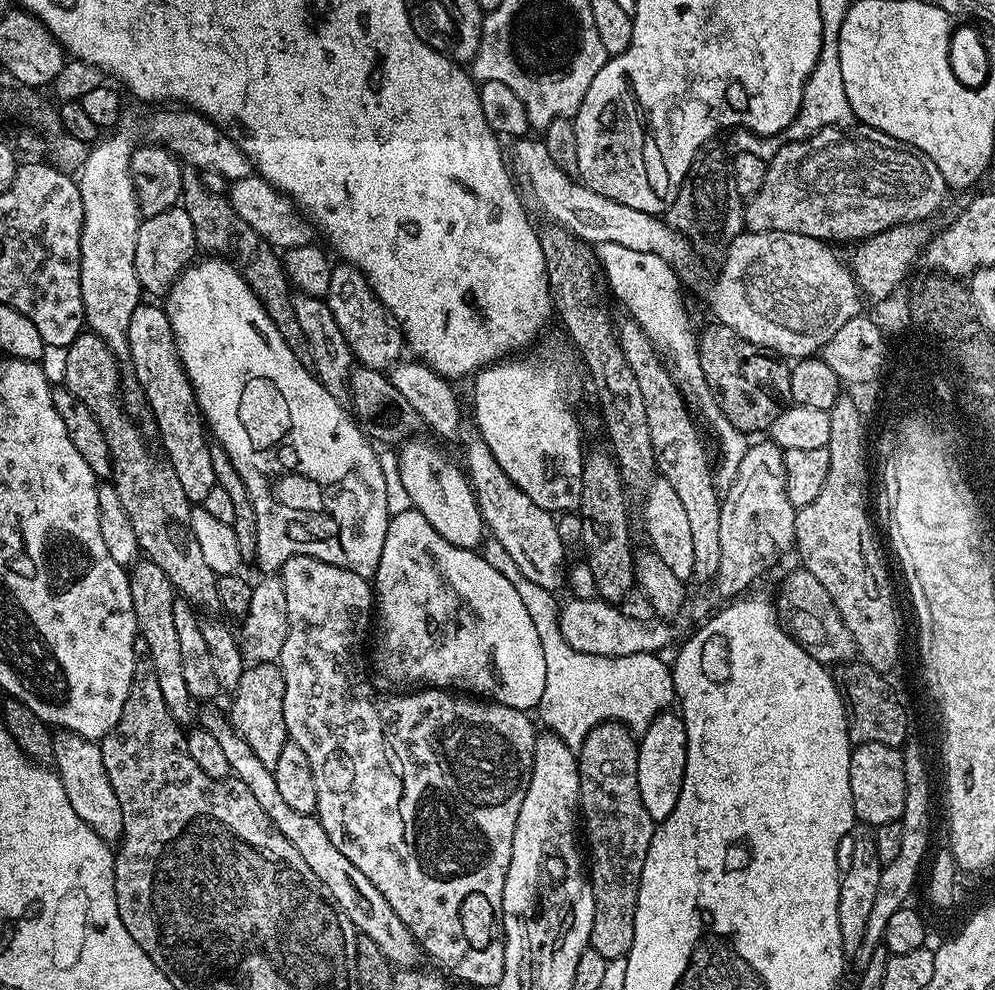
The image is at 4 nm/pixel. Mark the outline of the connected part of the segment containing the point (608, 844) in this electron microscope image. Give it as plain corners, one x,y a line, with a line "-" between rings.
626,776
618,784
626,788
626,794
614,794
616,800
610,800
610,804
600,802
590,812
582,813
582,828
588,831
588,848
592,851
590,883
596,899
590,946
609,961
619,956
627,957
632,943
635,940
637,943
638,927
634,924
634,910
646,850
650,850
650,838
654,831
654,821
650,814
646,814
644,799
642,794
638,794
638,784
634,784
634,778

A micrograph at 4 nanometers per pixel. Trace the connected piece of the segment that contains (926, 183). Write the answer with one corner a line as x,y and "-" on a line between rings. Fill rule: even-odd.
832,130
821,144
788,144
776,156
776,161
768,164
768,173
764,179
764,185
758,195
751,197
748,209
744,212
744,220
748,223
747,227
753,232
793,232
809,236
821,242
838,242
836,240
852,240
860,242
865,237
874,236
879,232
885,231
900,224
912,224
916,221
927,221
944,204
944,195
950,192
948,184
942,178
942,170
933,168
928,157
921,152
907,146
893,146
880,138
873,138
867,131
859,130

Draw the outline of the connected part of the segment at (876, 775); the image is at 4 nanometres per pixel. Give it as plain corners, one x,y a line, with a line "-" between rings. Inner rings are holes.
882,742
855,745
850,758
850,794
859,823
877,826
899,821
906,806
904,752

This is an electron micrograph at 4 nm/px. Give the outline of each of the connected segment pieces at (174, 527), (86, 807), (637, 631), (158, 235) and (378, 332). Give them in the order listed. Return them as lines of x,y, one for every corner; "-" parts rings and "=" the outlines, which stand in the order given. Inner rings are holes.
84,330
74,343
68,345
63,356
63,387
70,389
96,415
106,434
112,455
111,479
122,501
122,510
126,510
126,518
130,518
130,526
134,526
141,553
162,568
177,593
194,600
211,601
216,595
216,572
210,570
210,566
206,566
206,558
202,558
198,538
194,538
190,526
190,505
178,486
172,465
167,459
152,453
151,446
144,441
143,430
124,409
117,353
101,336
=
63,731
54,739
53,754
55,771
66,790
66,798
70,798
70,806
74,806
74,814
78,814
78,818
82,818
82,822
86,822
86,826
101,840
119,841
124,835
122,806
118,802
118,794
114,794
114,786
110,786
99,743
=
572,598
564,607
561,607
559,626
570,638
570,642
578,642
582,649
591,651
593,654
614,654
615,656
629,656
634,653
659,653
661,649
668,645
674,638
673,628
666,622
662,622
660,618
653,619
651,623
647,621
634,620
623,615
621,609
601,598
580,599
=
182,206
143,219
138,230
135,254
135,270
138,274
141,291
154,300
167,297
168,291
174,283
193,263
192,258
194,254
197,255
197,252
190,216
=
337,263
330,274
328,305
334,314
334,322
342,330
353,357
365,364
365,369
382,370
401,359
400,351
406,348
406,341
396,316
377,296
373,284
356,264

